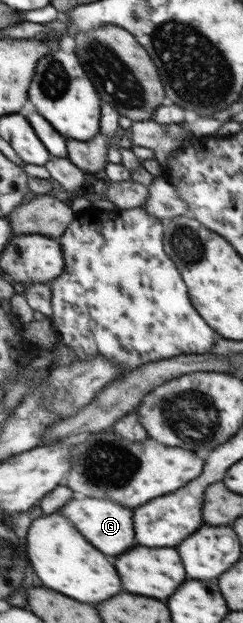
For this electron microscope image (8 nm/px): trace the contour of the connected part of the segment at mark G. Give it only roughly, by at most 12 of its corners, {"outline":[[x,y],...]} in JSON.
{"outline":[[75,496],[58,513],[105,555],[135,543],[131,509]]}

